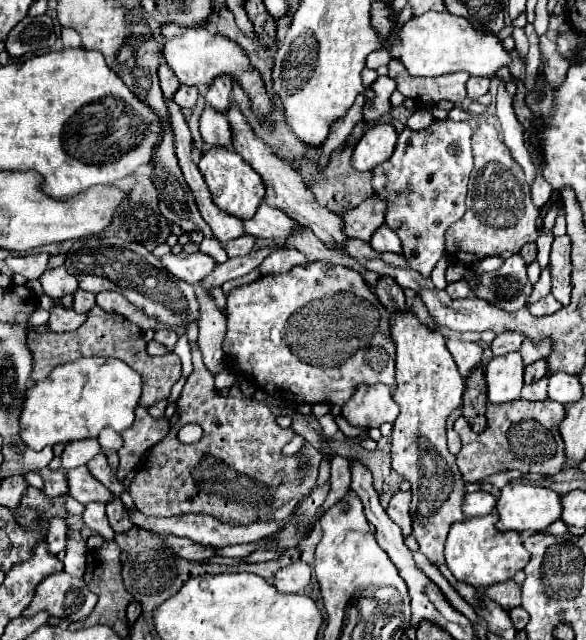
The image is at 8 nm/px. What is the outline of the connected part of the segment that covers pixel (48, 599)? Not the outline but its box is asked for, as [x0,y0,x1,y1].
[22,570,96,622]

